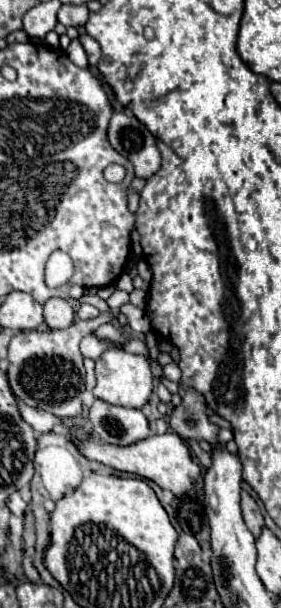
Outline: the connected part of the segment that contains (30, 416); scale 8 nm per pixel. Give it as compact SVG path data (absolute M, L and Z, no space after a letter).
M19 402L19 408L21 408L21 416L23 416L23 420L25 420L27 424L31 424L31 426L33 426L33 430L35 430L35 432L39 432L39 434L51 432L51 430L53 430L53 426L57 426L57 423L61 422L57 416L47 414L47 412L39 410L39 408L25 406L23 402Z

